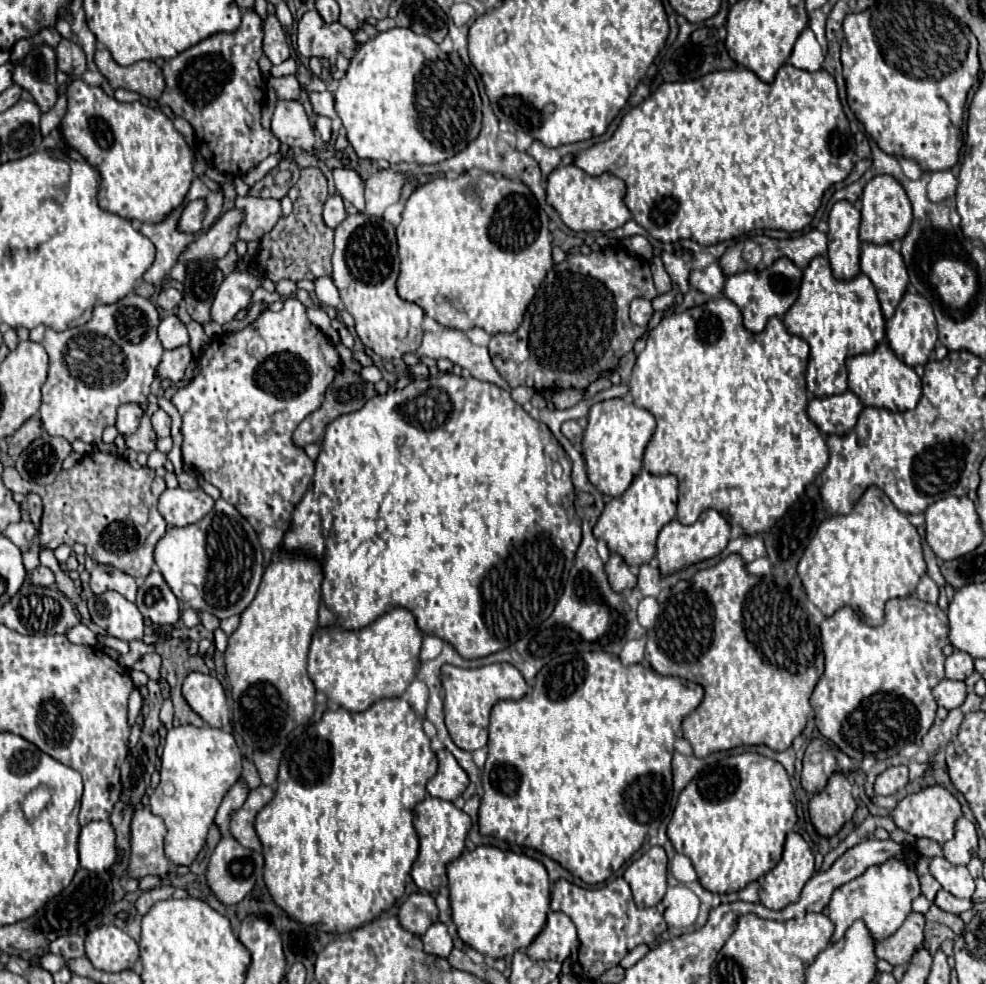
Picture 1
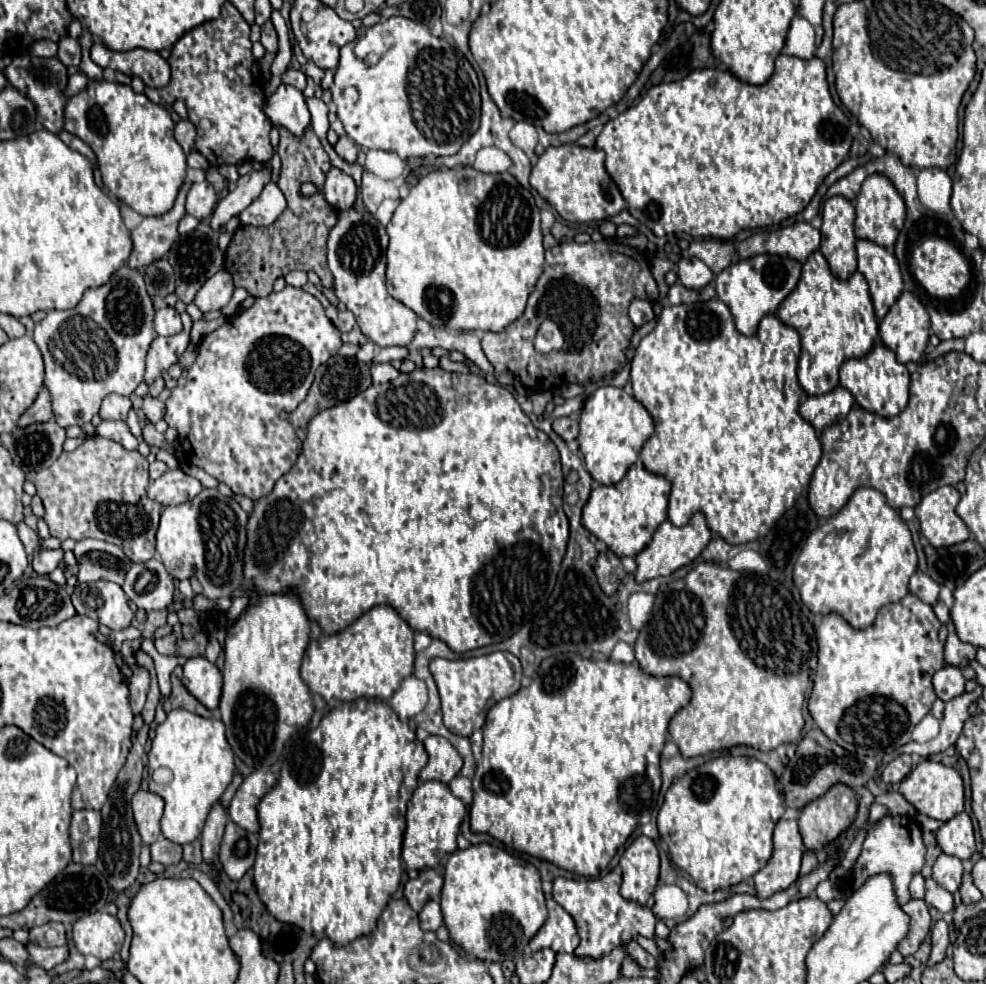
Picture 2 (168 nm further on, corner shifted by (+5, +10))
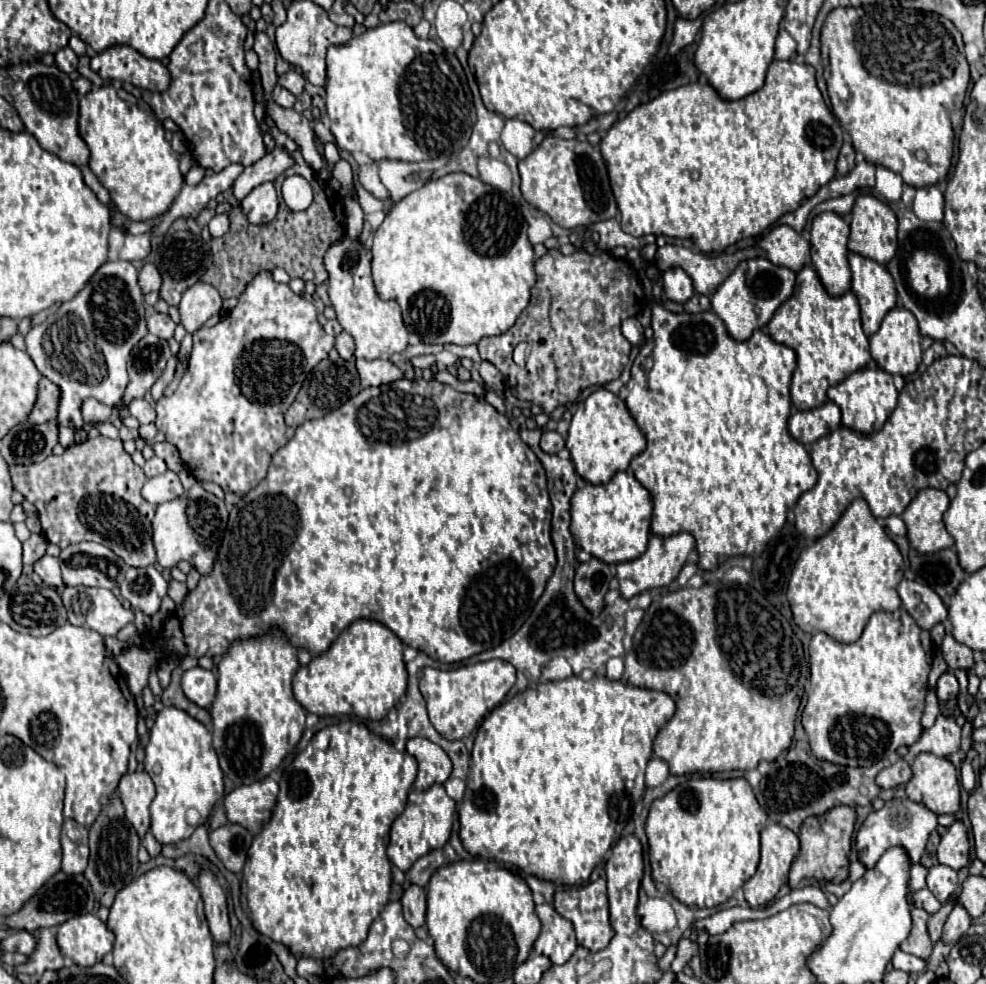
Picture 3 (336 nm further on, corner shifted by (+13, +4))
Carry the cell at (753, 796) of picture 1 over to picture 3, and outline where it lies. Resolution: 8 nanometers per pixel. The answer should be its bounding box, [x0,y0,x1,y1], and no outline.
[645,778,767,906]

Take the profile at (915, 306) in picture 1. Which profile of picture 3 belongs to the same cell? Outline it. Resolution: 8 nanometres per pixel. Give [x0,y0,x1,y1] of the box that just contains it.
[869,308,921,374]

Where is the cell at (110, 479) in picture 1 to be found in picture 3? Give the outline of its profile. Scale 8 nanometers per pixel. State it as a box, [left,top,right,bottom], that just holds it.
[9,436,155,568]

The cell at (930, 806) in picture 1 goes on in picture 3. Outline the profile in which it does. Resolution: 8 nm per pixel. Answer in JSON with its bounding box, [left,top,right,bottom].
[905,754,959,814]

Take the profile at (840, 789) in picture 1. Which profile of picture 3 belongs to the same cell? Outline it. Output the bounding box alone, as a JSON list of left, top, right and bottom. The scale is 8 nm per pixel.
[789,806,855,888]

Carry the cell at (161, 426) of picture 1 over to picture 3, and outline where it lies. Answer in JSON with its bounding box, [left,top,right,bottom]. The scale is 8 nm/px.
[127,398,155,424]

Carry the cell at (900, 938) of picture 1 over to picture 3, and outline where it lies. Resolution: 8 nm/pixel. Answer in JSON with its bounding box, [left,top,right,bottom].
[901,908,931,958]

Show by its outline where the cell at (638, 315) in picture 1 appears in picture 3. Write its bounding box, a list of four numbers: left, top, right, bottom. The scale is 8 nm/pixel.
[621,318,643,344]

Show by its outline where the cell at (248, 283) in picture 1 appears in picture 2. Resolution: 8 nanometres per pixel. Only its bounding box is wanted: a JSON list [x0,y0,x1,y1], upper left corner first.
[195,270,233,312]

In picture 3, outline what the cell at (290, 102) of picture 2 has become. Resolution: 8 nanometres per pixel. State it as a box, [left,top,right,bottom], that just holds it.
[271,84,295,108]

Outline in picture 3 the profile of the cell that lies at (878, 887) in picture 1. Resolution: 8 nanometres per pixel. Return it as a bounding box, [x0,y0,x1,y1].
[857,798,937,870]

